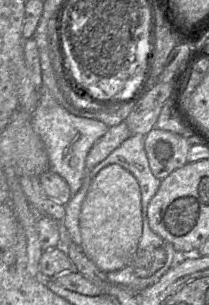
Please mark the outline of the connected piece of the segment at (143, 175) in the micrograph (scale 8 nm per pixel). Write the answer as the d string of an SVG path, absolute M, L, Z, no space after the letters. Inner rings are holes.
M133 134L113 150L91 171L92 179L110 164L118 164L128 170L138 181L141 192L142 219L148 219L148 205L156 194L161 180L156 178L149 166L145 151L145 135Z

